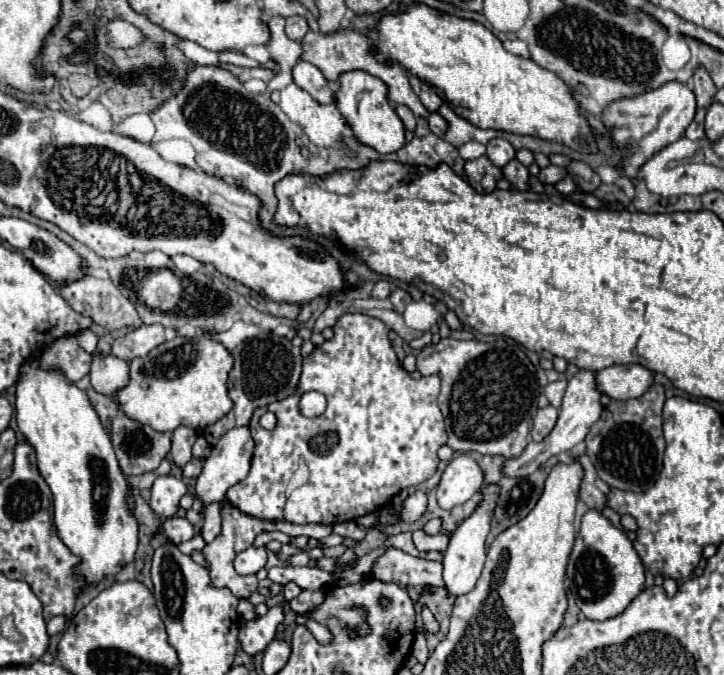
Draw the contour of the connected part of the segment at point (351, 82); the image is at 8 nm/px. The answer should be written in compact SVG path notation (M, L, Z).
M353 70L341 76L339 80L341 90L335 94L337 98L337 108L339 112L349 120L349 126L353 128L353 134L357 136L359 142L363 142L365 146L375 148L379 154L391 154L397 152L405 146L405 126L401 124L399 116L395 114L395 110L391 108L385 92L385 84L361 70Z

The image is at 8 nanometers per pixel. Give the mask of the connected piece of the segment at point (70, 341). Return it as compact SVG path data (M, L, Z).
M75 336L55 340L39 358L43 370L59 370L69 382L77 382L89 374L93 356L87 354Z

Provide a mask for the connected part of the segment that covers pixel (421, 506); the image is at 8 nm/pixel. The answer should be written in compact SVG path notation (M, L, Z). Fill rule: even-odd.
M417 490L413 492L405 504L403 504L403 510L401 510L401 516L399 520L405 520L405 522L415 522L427 508L427 494L423 490Z

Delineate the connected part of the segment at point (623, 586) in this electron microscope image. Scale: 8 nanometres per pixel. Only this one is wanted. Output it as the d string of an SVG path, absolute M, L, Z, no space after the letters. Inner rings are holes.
M589 510L581 518L579 536L567 566L567 576L575 604L585 618L595 622L623 614L631 600L641 592L645 582L645 570L631 540L627 540L627 536L597 510Z

